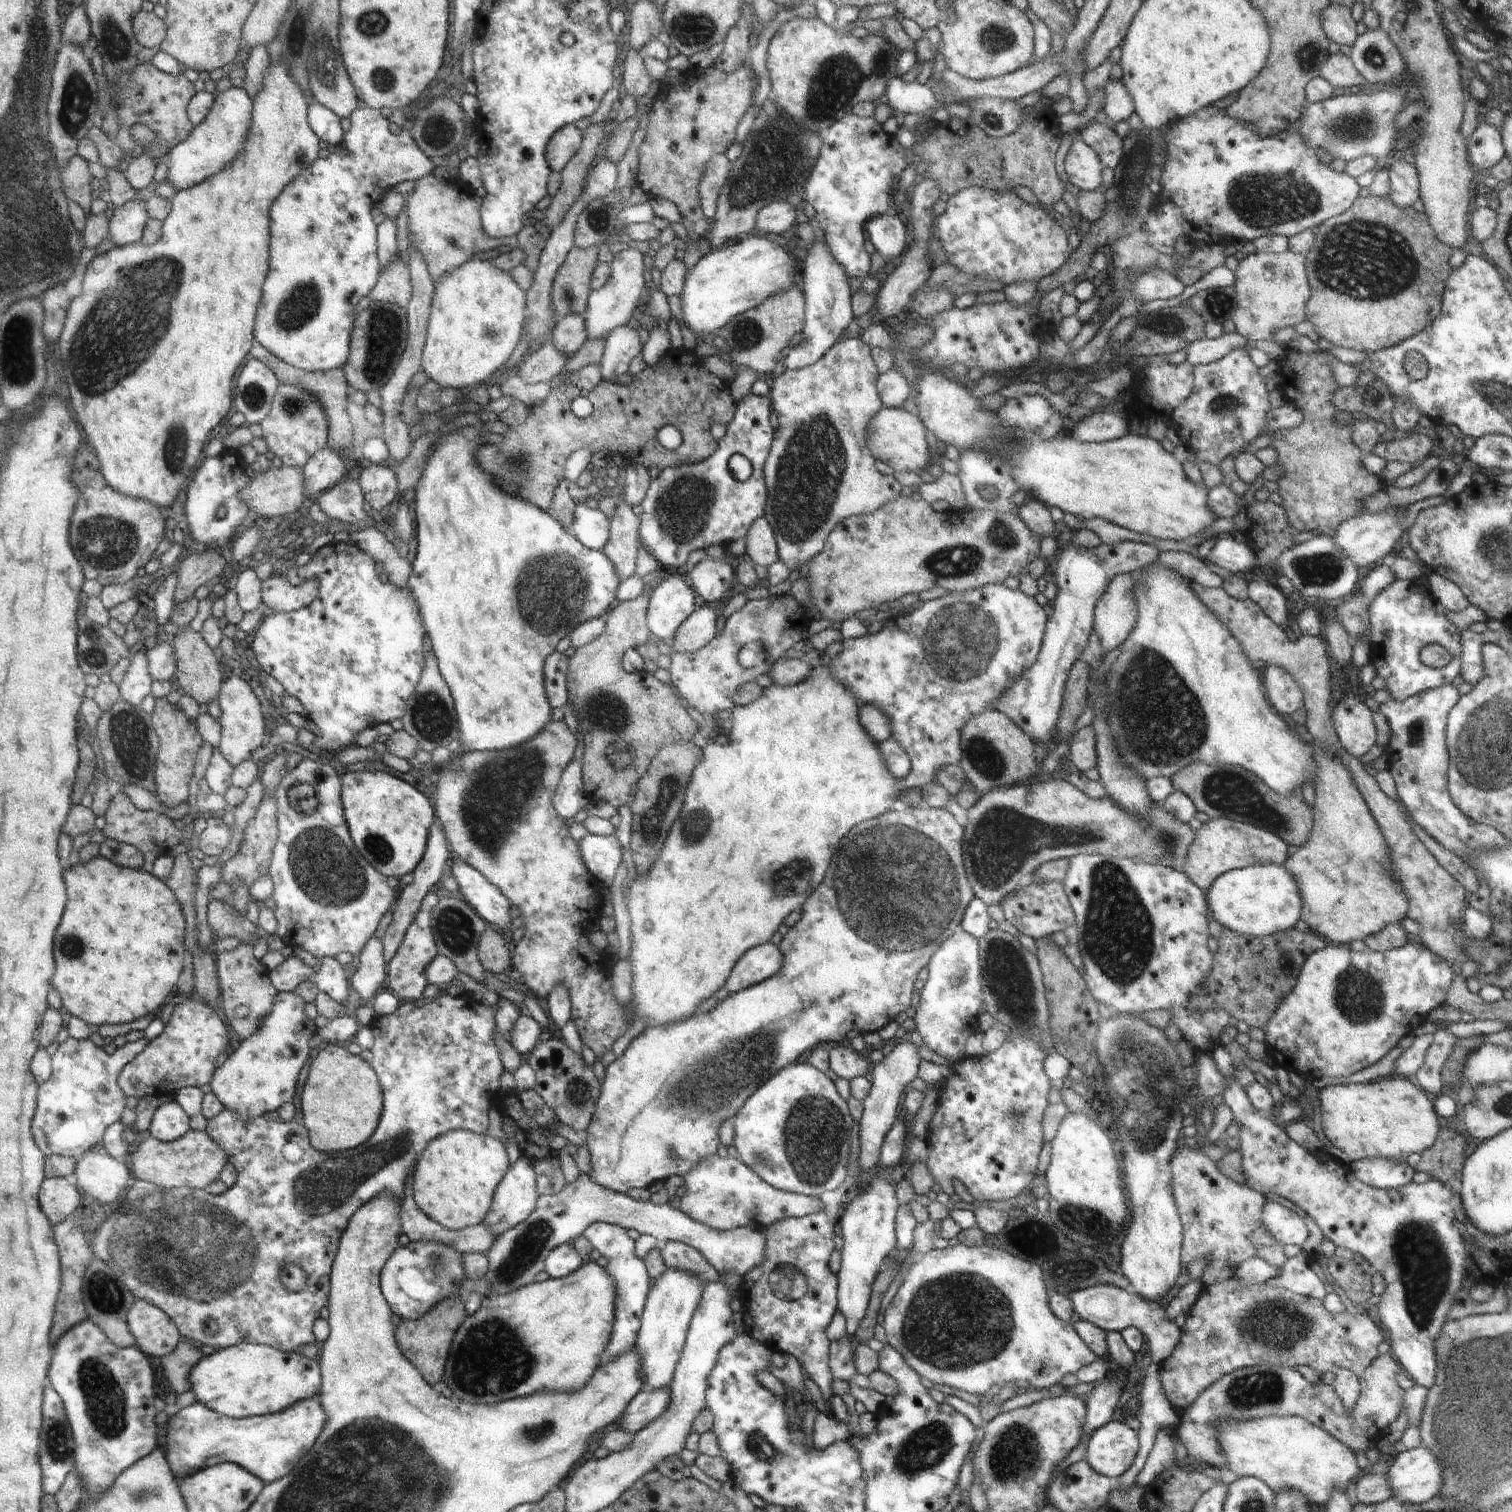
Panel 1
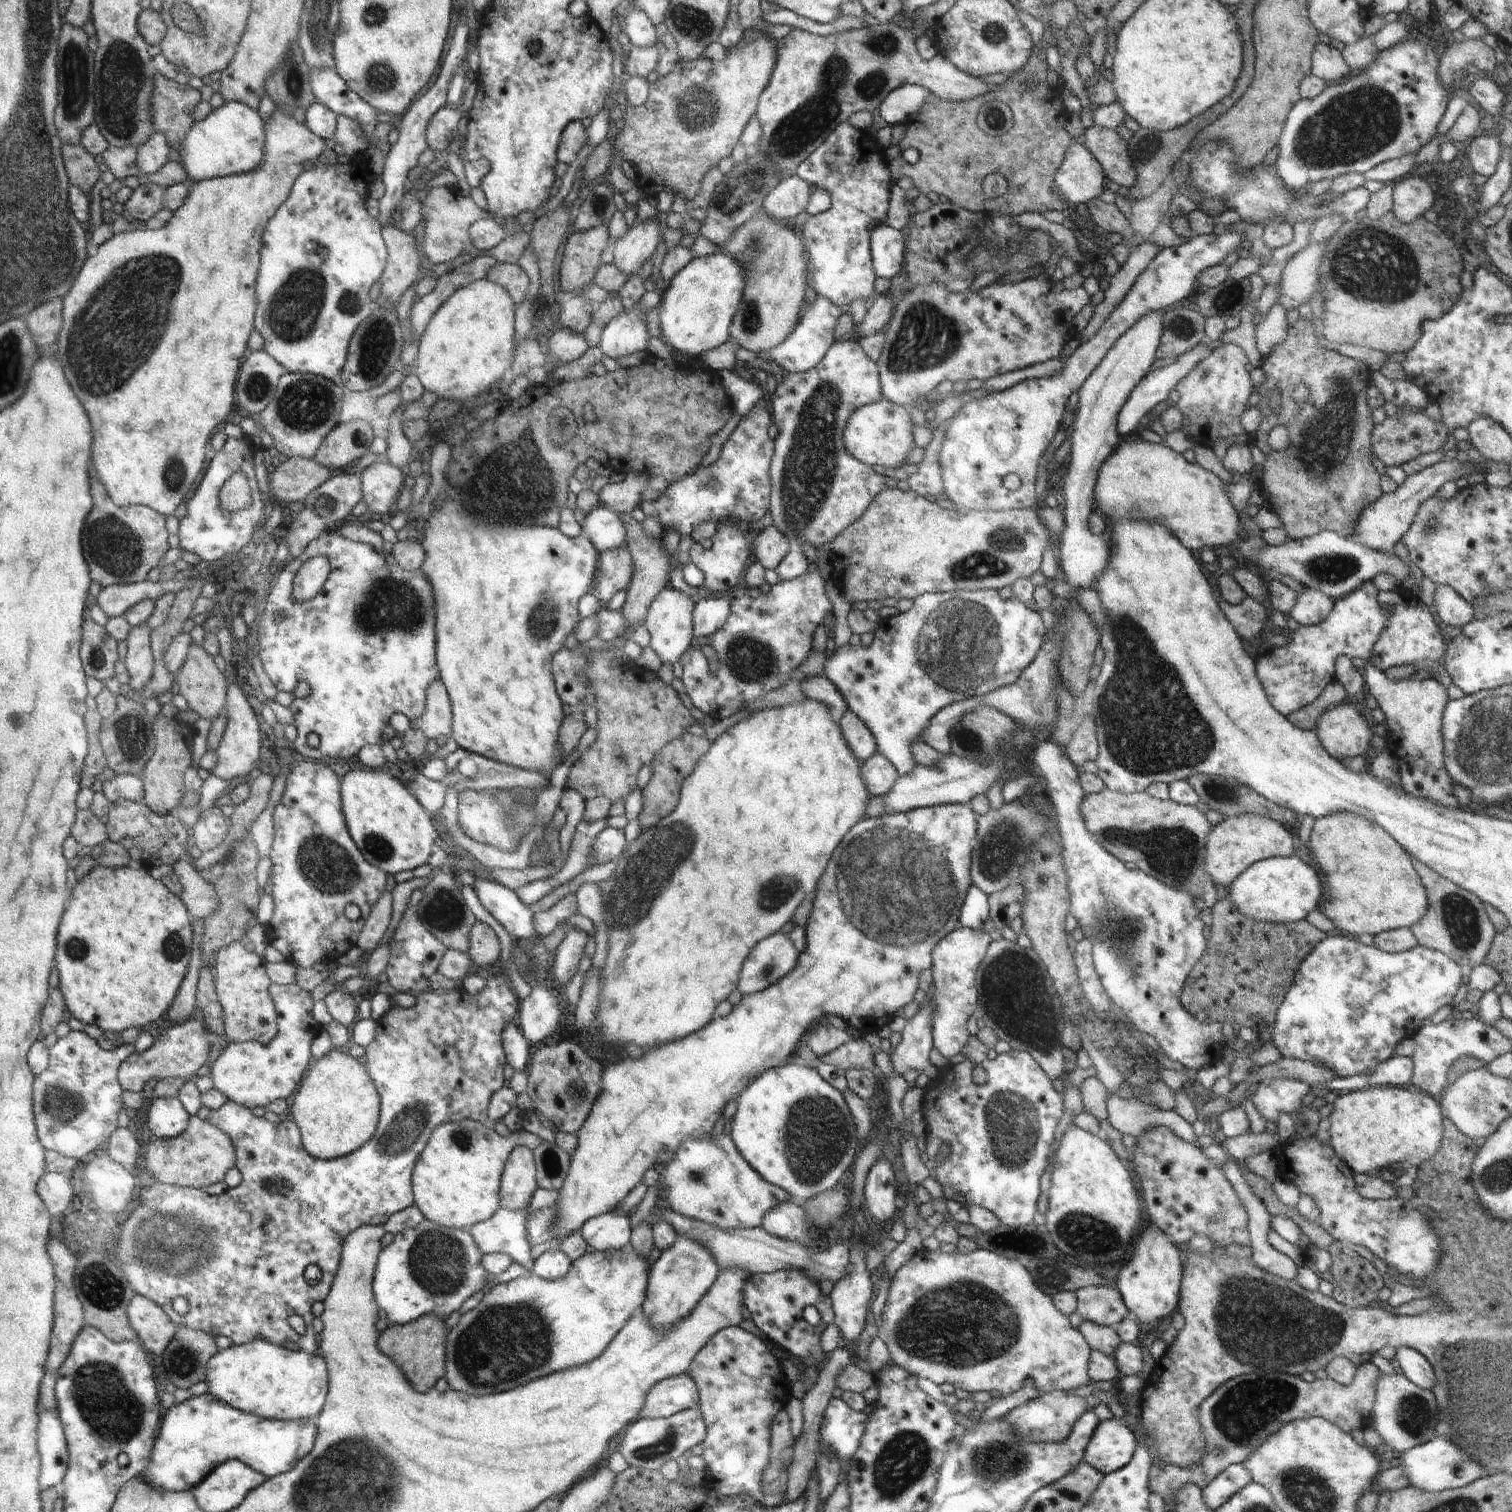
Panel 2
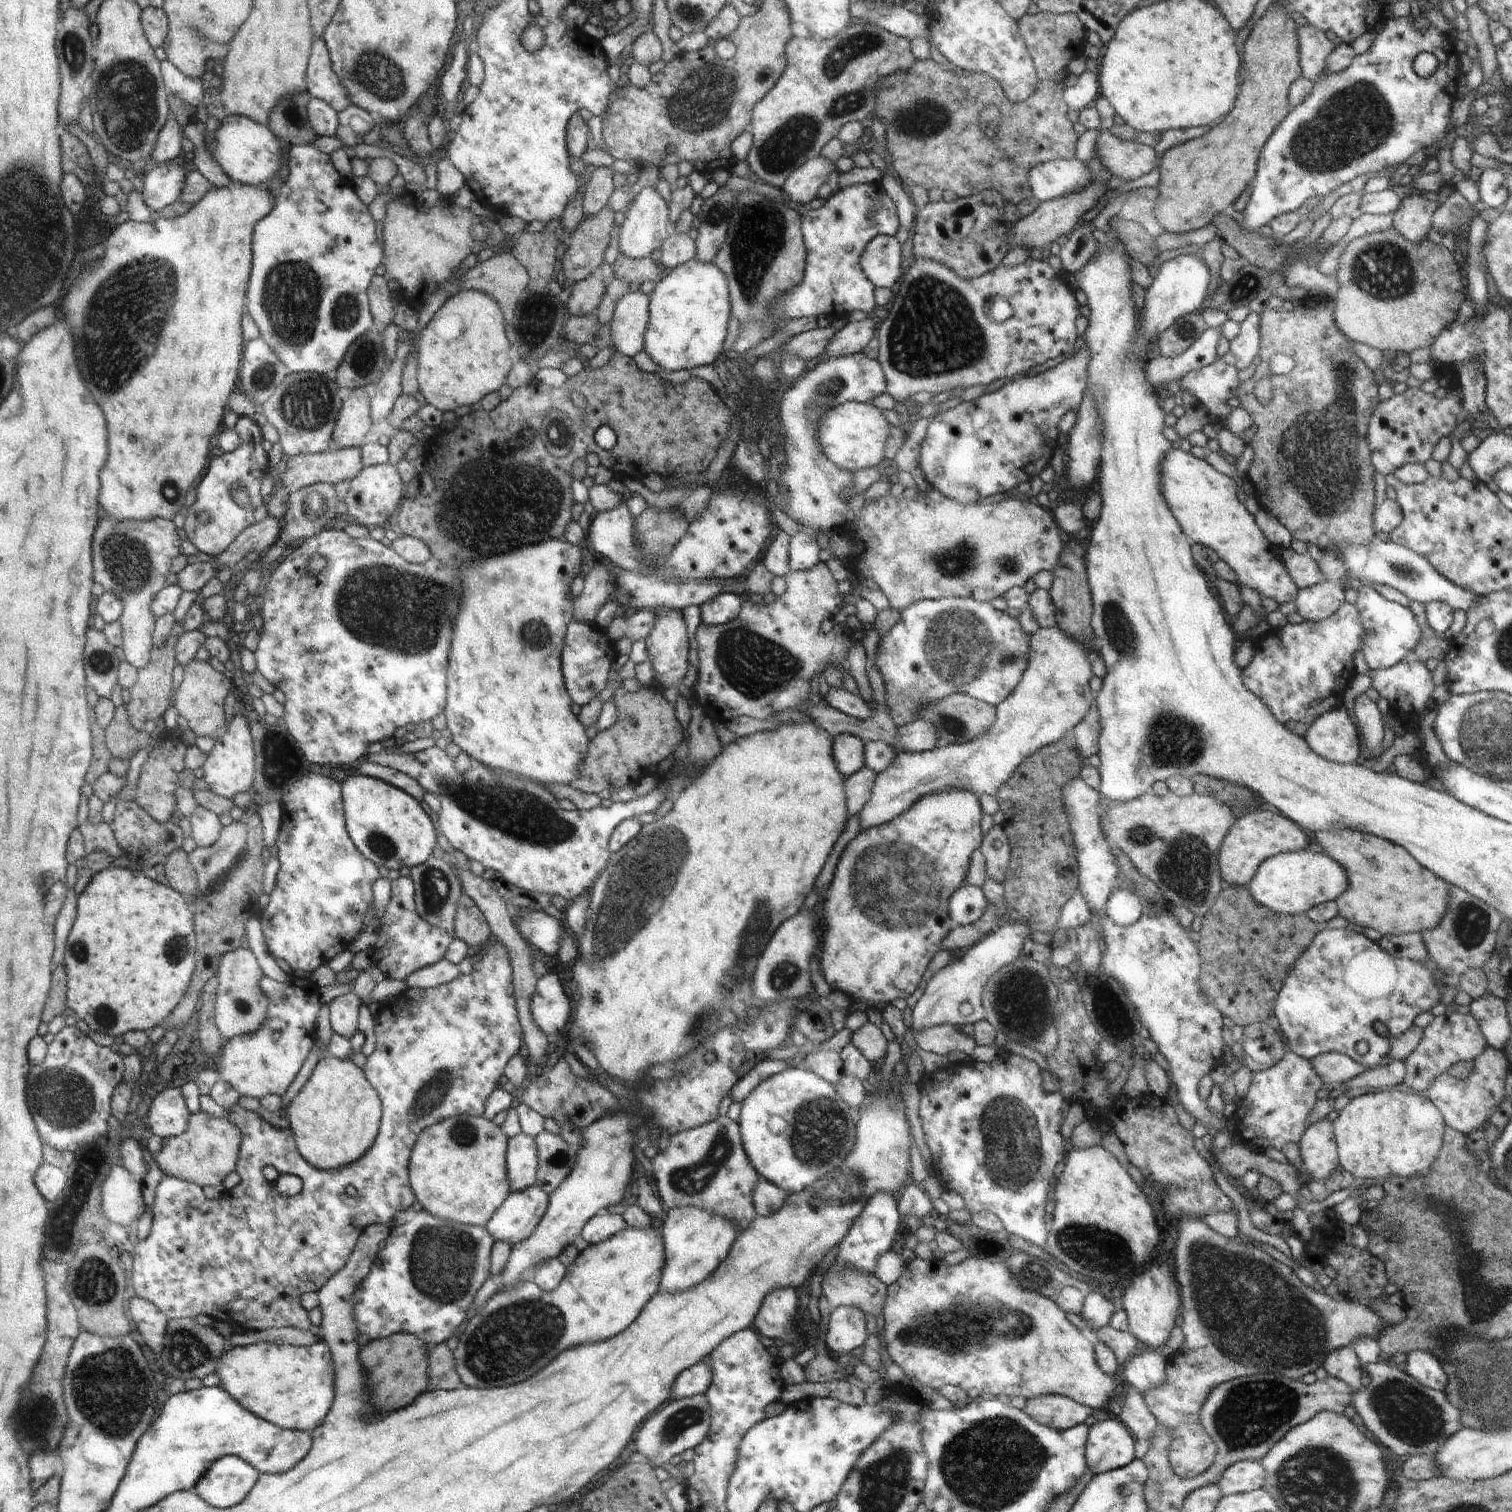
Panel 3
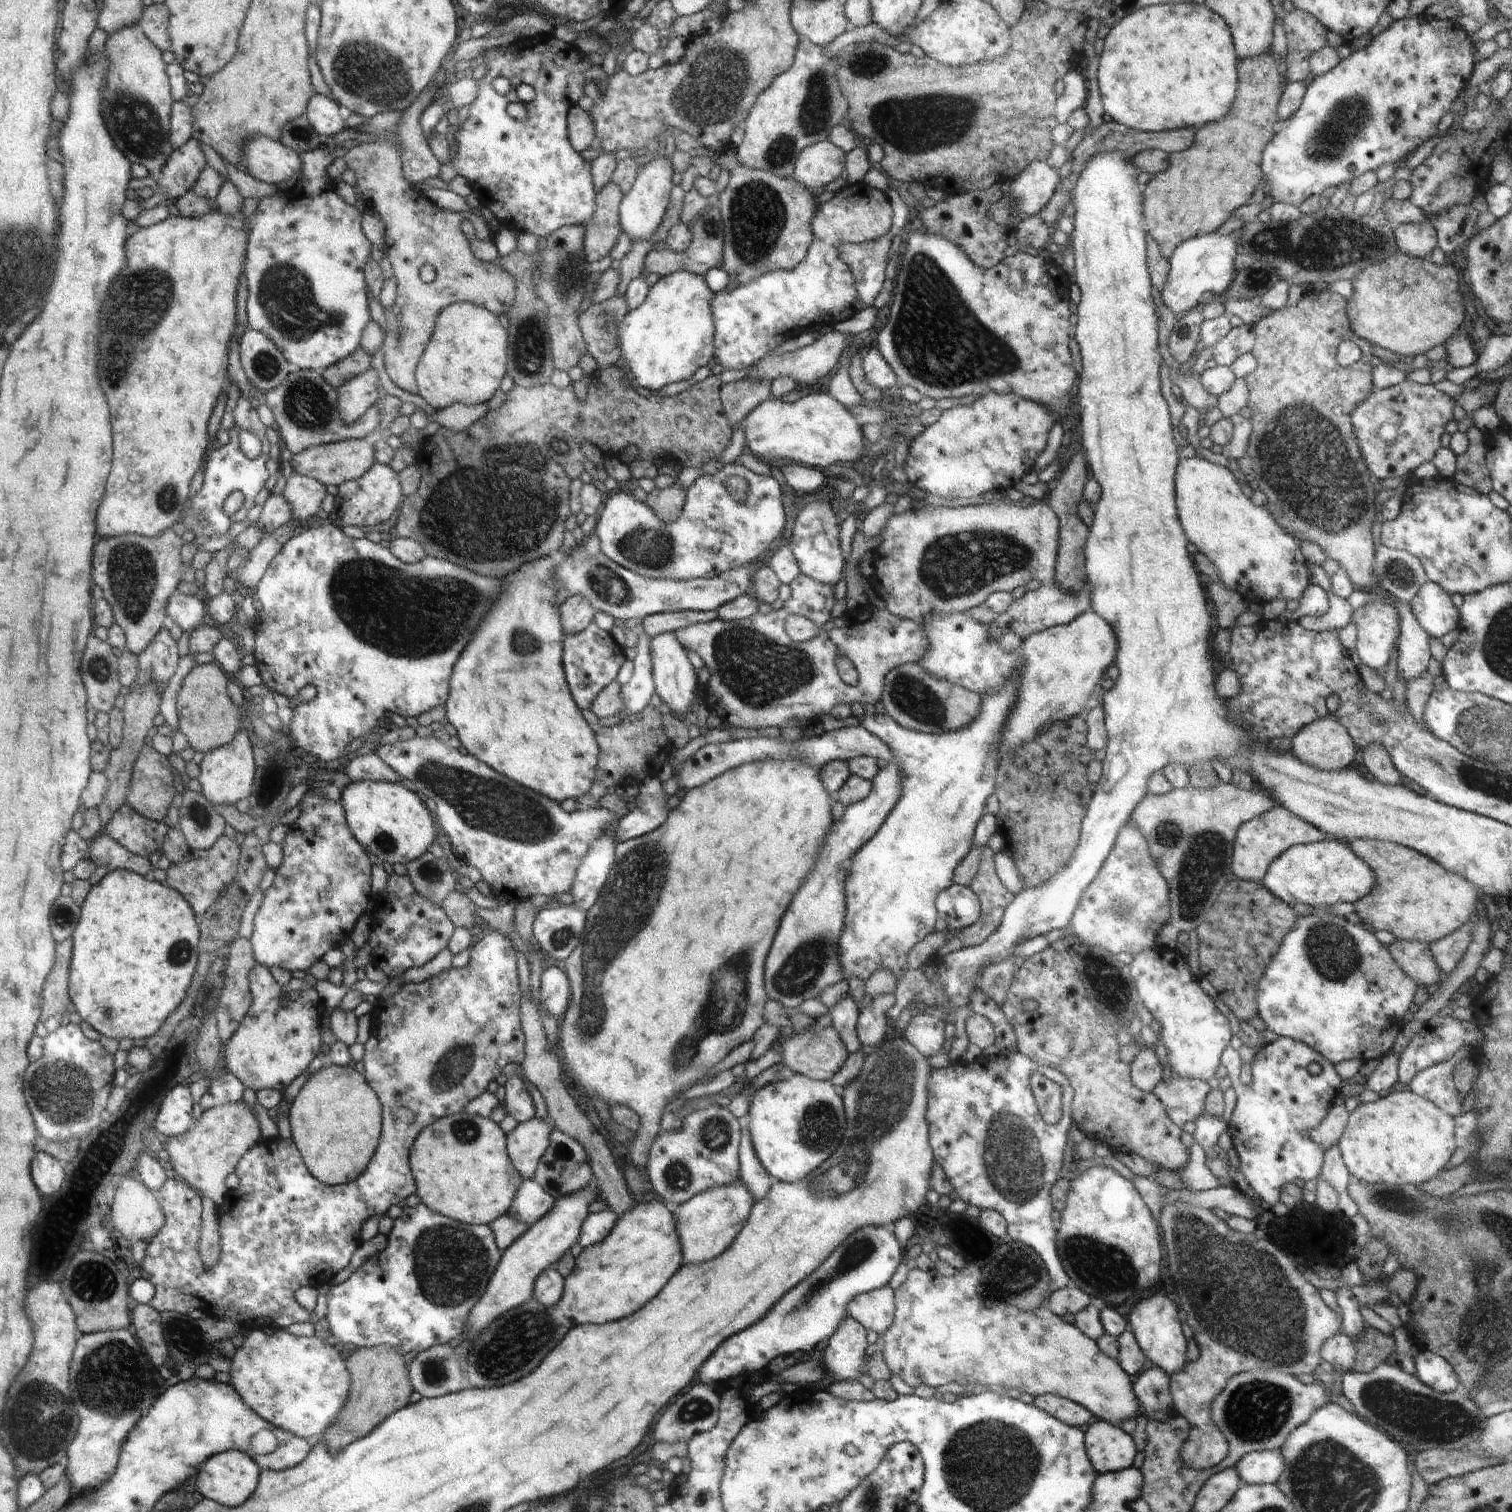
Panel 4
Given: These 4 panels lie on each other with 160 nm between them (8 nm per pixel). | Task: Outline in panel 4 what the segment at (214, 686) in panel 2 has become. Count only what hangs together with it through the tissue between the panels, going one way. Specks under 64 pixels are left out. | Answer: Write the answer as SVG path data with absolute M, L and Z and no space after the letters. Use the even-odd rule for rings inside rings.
M217 663L198 664L182 680L182 685L176 697L176 708L179 730L185 734L194 752L203 753L228 745L245 727L241 716L241 708L234 704L226 692L228 678L218 668Z

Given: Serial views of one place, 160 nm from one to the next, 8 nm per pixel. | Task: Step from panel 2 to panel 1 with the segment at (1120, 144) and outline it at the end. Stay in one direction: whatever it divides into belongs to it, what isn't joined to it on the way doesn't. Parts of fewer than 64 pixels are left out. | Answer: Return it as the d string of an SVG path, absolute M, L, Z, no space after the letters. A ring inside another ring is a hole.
M1092 120L1080 131L1081 139L1098 155L1104 167L1118 166L1123 155L1123 140L1108 126Z

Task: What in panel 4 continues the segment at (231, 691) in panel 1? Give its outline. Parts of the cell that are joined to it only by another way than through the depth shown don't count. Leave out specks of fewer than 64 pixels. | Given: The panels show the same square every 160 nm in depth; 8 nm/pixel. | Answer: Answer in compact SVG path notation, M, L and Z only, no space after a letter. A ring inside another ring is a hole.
M244 728L229 742L228 745L205 753L203 761L199 764L201 793L216 807L222 805L235 805L241 798L248 798L252 792L254 780L254 758L252 758L252 745L246 736Z

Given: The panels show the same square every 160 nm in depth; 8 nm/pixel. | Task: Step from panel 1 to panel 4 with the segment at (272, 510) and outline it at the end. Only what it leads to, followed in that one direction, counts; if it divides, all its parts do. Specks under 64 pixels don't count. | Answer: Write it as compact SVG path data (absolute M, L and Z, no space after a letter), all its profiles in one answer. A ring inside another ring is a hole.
M346 439L324 446L313 446L302 453L296 453L290 461L294 473L313 478L326 486L340 486L346 481L353 481L368 472L375 462L374 444L369 439Z

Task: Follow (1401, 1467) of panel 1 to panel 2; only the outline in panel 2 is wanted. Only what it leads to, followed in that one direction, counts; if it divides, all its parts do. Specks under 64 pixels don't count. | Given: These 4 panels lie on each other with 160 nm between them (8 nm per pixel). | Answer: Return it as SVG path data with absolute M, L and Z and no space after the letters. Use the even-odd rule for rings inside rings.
M1436 1435L1432 1440L1415 1446L1399 1454L1402 1470L1405 1472L1409 1485L1424 1492L1438 1492L1444 1489L1455 1489L1466 1486L1478 1478L1488 1476L1478 1462L1469 1457L1460 1447L1454 1445L1451 1439Z

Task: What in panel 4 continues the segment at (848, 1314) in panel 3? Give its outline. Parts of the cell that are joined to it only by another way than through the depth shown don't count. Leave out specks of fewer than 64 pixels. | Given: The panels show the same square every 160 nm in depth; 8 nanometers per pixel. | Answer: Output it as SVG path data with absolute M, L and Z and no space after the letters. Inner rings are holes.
M848 1316L848 1320L830 1338L824 1351L822 1364L828 1377L833 1377L834 1381L850 1381L850 1378L856 1378L864 1364L862 1358L866 1346L866 1327Z

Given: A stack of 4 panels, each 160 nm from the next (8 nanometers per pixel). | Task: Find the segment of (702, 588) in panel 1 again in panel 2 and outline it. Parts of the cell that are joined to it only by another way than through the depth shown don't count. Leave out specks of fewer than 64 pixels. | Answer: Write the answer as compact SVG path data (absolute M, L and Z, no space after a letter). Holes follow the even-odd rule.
M720 523L717 527L717 533L713 537L712 546L704 548L700 543L693 545L691 550L691 562L693 562L704 574L703 586L707 591L724 592L728 591L730 586L734 586L744 570L746 558L750 554L746 536L736 528L736 526L728 526L728 524Z

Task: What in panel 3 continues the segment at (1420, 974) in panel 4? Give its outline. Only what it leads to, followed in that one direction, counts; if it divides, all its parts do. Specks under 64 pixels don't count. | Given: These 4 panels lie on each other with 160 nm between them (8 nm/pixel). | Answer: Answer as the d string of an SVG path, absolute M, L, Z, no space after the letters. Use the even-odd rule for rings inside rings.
M1411 932L1399 935L1382 935L1377 942L1389 955L1425 961L1428 951L1421 933Z

